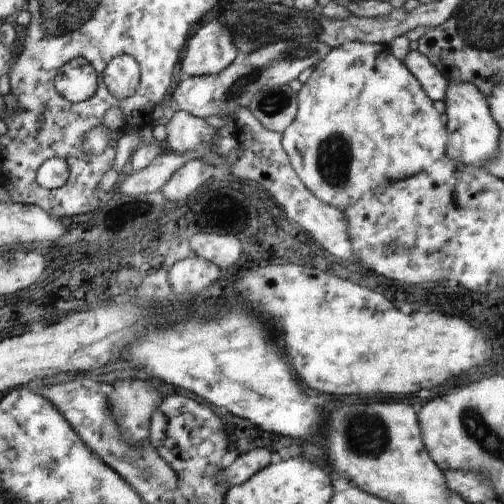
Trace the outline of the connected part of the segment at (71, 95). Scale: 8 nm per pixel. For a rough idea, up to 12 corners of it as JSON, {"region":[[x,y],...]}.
{"region":[[87,58],[59,70],[56,80],[69,101],[96,96],[102,78]]}

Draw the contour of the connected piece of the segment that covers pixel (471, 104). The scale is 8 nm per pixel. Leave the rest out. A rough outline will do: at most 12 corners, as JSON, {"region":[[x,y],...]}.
{"region":[[449,82],[446,154],[482,167],[501,128],[475,84]]}

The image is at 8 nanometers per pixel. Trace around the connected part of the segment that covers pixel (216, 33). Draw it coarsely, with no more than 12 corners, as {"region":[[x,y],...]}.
{"region":[[220,16],[190,40],[185,78],[217,75],[232,66],[238,46]]}

